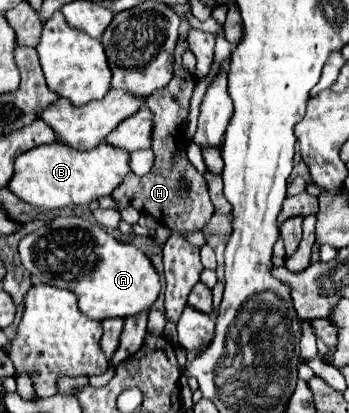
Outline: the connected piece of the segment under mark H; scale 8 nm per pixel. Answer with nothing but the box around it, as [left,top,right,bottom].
[113,42,213,232]

